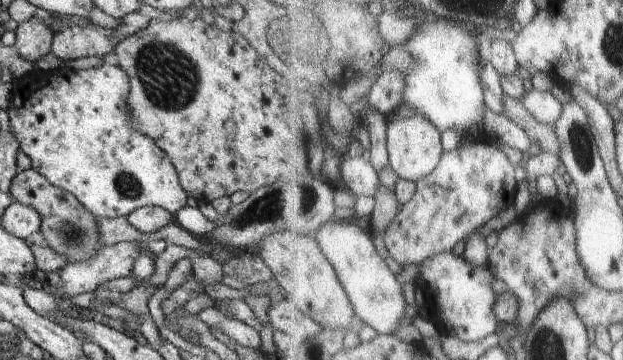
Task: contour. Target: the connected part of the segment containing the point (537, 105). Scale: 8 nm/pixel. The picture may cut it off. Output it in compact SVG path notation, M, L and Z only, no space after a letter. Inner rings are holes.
M534 87L530 91L526 90L526 95L522 97L522 103L540 121L554 124L564 115L564 103L548 90Z

